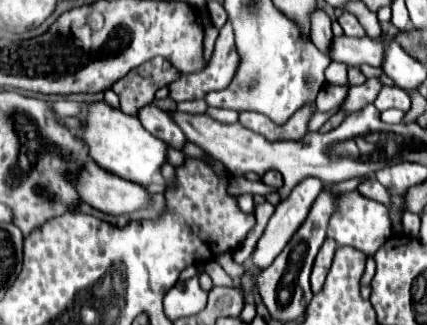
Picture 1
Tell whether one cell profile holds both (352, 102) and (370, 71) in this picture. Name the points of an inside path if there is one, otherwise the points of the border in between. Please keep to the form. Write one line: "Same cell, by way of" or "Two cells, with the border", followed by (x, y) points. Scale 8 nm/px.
Two cells, with the border (368, 80), (371, 78), (378, 79), (380, 80), (380, 82), (382, 82), (382, 85), (384, 85), (384, 87)

